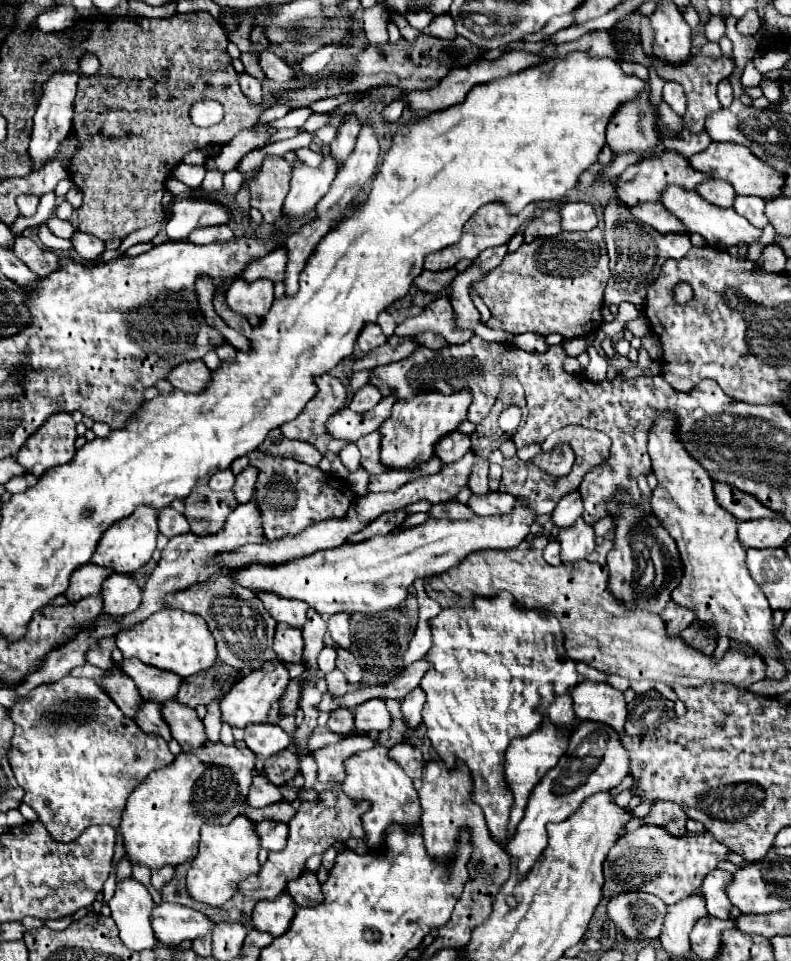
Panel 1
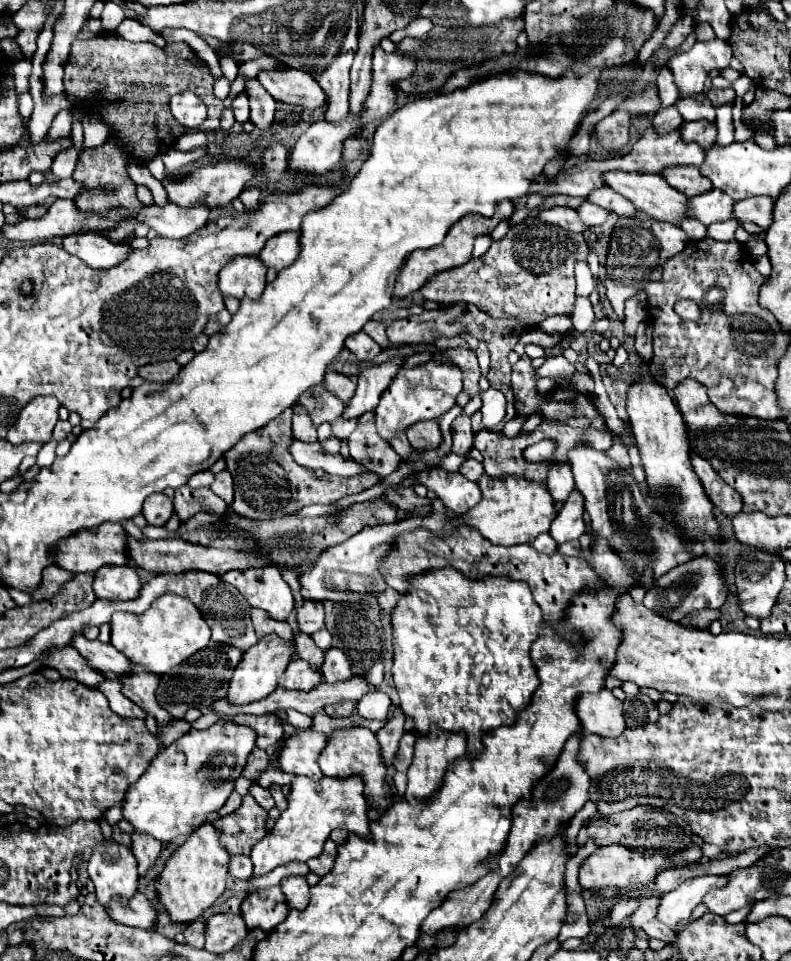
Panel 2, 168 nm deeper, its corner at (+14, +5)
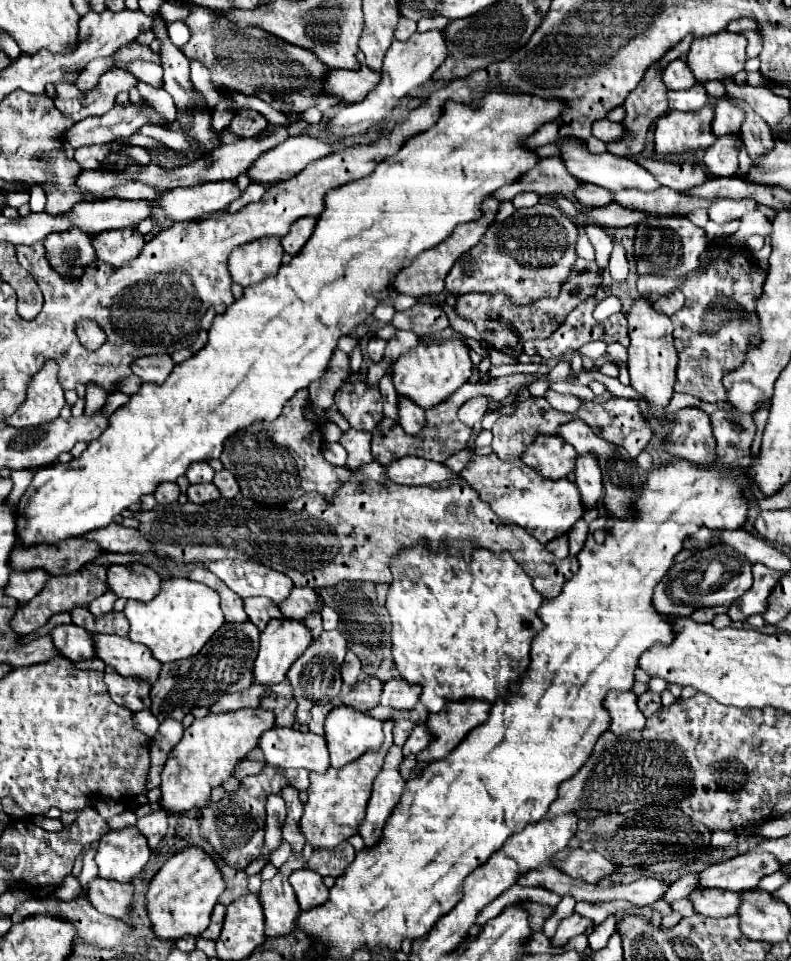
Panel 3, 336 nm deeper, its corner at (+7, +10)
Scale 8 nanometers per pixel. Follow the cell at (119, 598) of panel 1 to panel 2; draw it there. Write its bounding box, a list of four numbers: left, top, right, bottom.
[94,566,140,600]

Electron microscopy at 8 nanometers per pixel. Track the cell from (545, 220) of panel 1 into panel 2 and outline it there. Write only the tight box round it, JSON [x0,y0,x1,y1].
[540,208,588,232]

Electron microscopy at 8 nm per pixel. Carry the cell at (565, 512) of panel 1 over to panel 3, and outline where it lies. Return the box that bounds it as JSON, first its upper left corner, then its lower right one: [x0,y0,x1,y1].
[521,435,577,479]

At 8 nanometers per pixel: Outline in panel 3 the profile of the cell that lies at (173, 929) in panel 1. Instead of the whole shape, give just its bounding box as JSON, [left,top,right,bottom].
[87,879,133,919]

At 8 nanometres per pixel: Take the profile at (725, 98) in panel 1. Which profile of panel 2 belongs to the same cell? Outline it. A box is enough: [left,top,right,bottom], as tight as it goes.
[708,88,736,106]

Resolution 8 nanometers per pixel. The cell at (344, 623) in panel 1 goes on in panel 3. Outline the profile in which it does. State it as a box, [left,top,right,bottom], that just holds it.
[279,587,319,621]

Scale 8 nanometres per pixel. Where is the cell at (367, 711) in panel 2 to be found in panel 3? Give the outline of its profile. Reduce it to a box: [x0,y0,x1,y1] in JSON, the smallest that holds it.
[381,679,419,709]

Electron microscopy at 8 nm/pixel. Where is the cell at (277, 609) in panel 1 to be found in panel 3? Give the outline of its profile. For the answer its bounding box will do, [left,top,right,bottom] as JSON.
[205,559,293,605]

